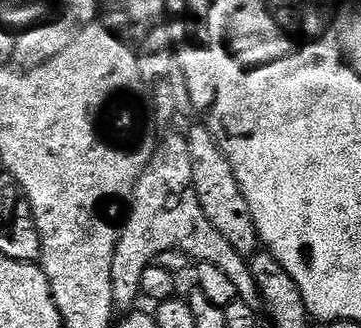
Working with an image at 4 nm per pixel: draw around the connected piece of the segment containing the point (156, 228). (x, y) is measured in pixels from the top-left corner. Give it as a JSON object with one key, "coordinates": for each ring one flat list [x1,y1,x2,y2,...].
{"coordinates":[[182,132,171,133,164,141,162,138,156,144,154,155,149,159,143,174,137,179,137,187,129,202,127,219,121,226,117,251,113,251,113,303,116,310,130,310,134,306,131,304,137,299,140,300,142,275,145,269,156,264,159,256,165,251,181,251,196,262,213,263,213,267,218,267,233,282,240,301,244,301,248,307,253,307,256,311,263,309,263,296,259,293,257,279,253,279,248,258,237,255,231,244,221,239,217,227,213,227,213,223,205,219,205,211,201,211,201,203,193,187,193,162,189,160,189,143]]}

